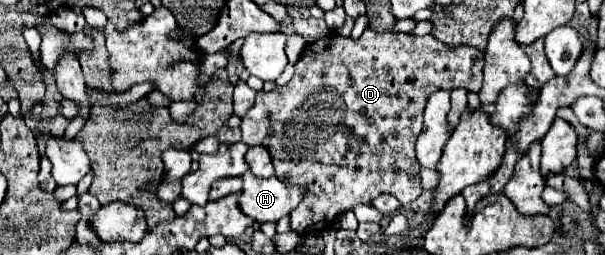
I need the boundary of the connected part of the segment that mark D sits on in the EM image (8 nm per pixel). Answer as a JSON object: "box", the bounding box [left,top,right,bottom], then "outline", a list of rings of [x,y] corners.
{"box":[241,27,483,235],"outline":[[[367,27],[363,31],[363,35],[353,41],[351,37],[323,37],[317,43],[311,43],[307,49],[307,53],[301,55],[301,59],[295,63],[295,75],[293,79],[279,89],[273,89],[269,93],[265,91],[257,91],[257,99],[253,109],[249,109],[245,113],[245,117],[241,119],[241,131],[243,131],[243,143],[247,145],[263,145],[271,157],[273,157],[273,167],[275,167],[275,177],[281,179],[285,185],[299,185],[305,189],[305,199],[293,209],[293,213],[289,213],[291,219],[291,229],[299,235],[305,233],[317,233],[325,227],[331,225],[331,221],[335,221],[337,215],[341,215],[343,211],[353,209],[357,203],[369,203],[371,199],[379,197],[381,193],[391,193],[393,197],[399,199],[401,205],[409,205],[411,201],[415,201],[421,195],[421,183],[419,183],[419,165],[415,159],[415,141],[423,129],[423,111],[427,105],[427,99],[431,93],[439,91],[439,89],[467,89],[467,91],[479,91],[481,89],[481,81],[483,81],[483,55],[477,49],[467,49],[467,45],[457,47],[457,49],[445,49],[445,45],[441,45],[441,41],[437,41],[435,37],[415,37],[409,33],[377,33],[371,27]]]}

